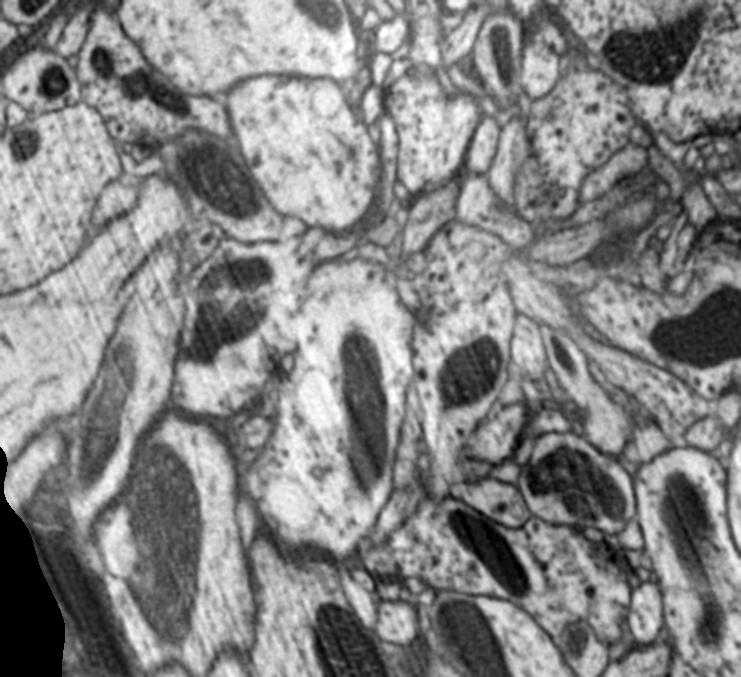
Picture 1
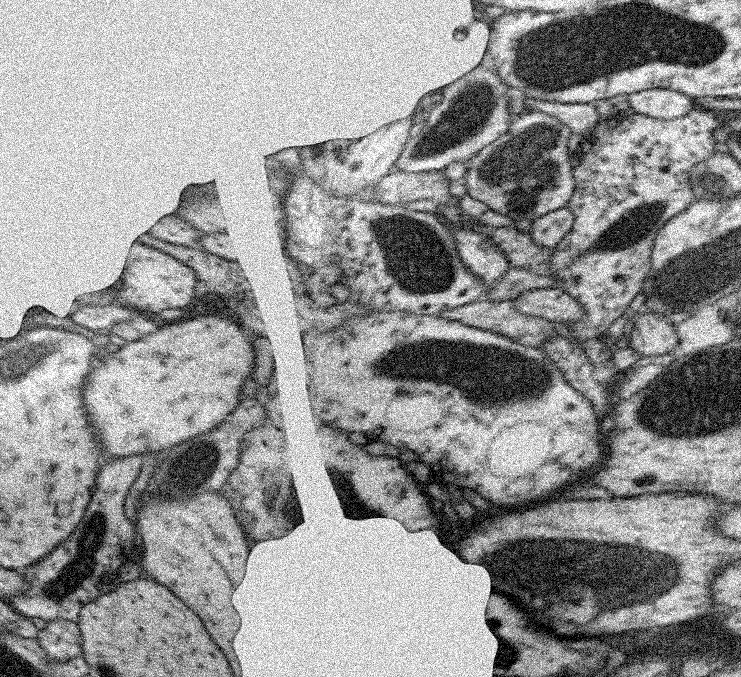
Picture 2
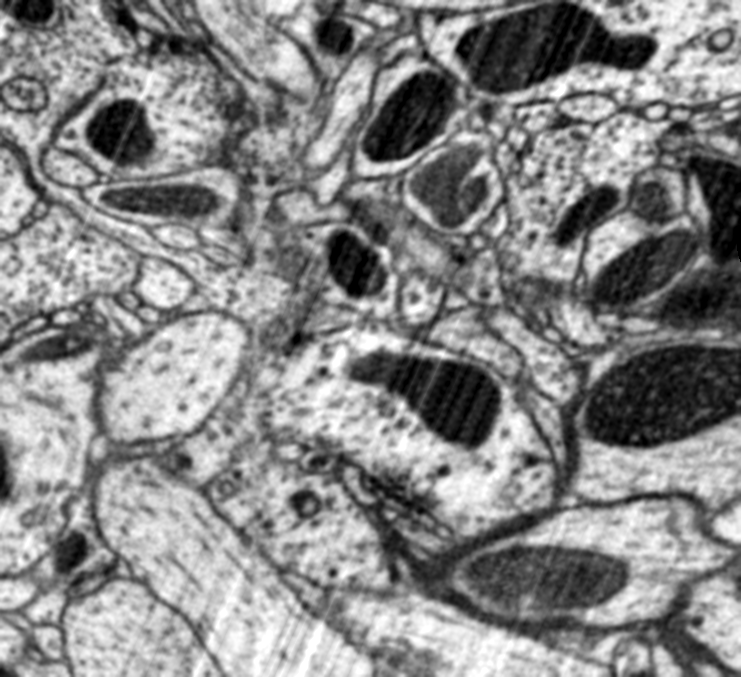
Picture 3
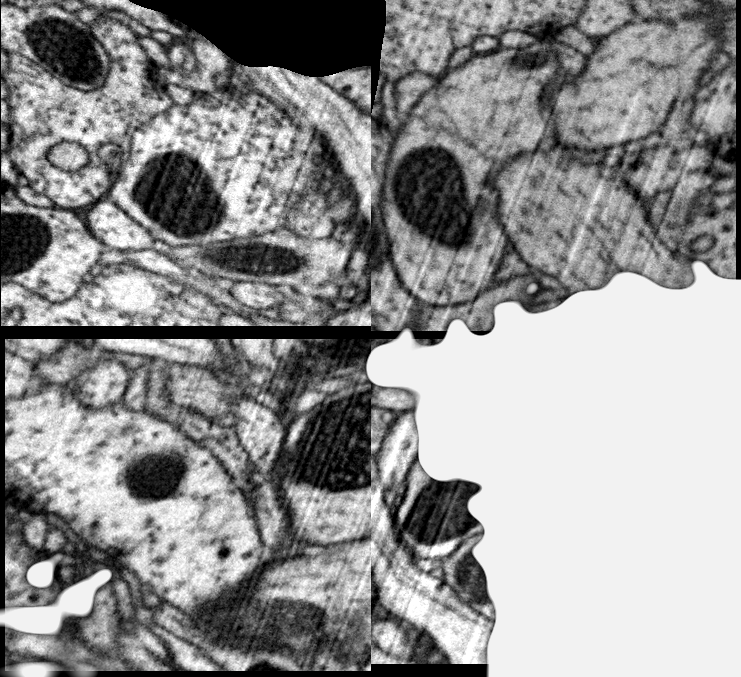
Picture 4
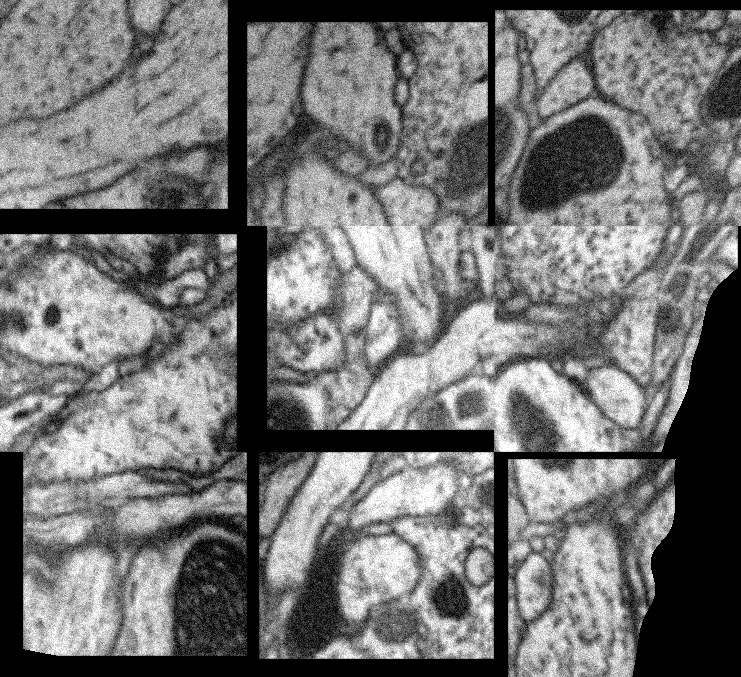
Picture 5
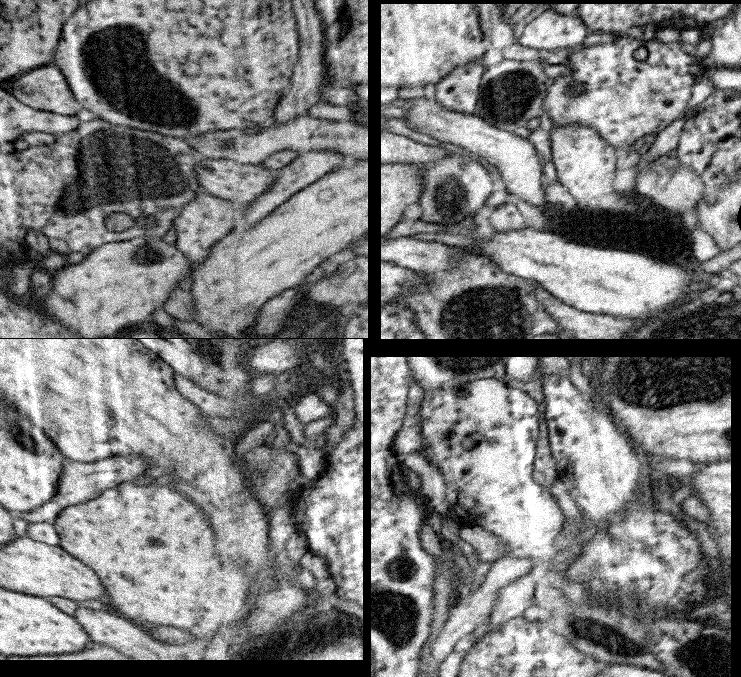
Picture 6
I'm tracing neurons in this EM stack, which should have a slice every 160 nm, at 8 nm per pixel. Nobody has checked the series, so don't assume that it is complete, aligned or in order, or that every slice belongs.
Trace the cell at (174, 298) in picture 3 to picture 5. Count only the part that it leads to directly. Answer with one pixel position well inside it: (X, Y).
(409, 209)

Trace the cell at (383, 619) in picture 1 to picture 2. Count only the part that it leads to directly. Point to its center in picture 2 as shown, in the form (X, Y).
(652, 335)

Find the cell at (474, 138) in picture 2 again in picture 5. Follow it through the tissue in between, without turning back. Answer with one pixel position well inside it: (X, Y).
(551, 443)

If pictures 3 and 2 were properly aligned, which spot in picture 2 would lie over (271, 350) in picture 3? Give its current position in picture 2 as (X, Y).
(328, 340)

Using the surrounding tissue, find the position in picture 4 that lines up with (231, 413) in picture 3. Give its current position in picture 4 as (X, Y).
(656, 133)

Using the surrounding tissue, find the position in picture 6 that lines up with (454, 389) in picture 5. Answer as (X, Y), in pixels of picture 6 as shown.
(413, 159)

